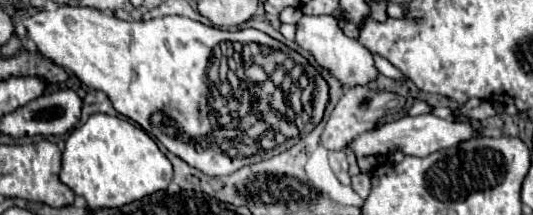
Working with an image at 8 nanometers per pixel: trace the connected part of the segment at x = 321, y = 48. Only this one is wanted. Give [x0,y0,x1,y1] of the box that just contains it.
[296,16,378,88]

